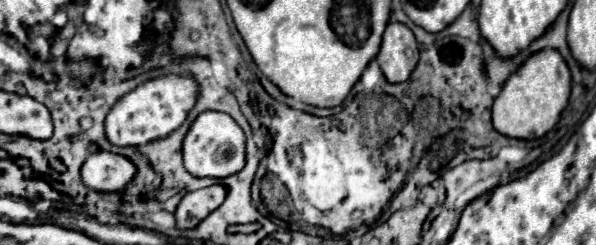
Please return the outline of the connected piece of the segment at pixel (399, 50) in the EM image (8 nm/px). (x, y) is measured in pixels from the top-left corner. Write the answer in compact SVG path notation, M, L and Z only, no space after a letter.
M390 22L376 56L388 82L406 82L418 64L418 42L406 24Z

